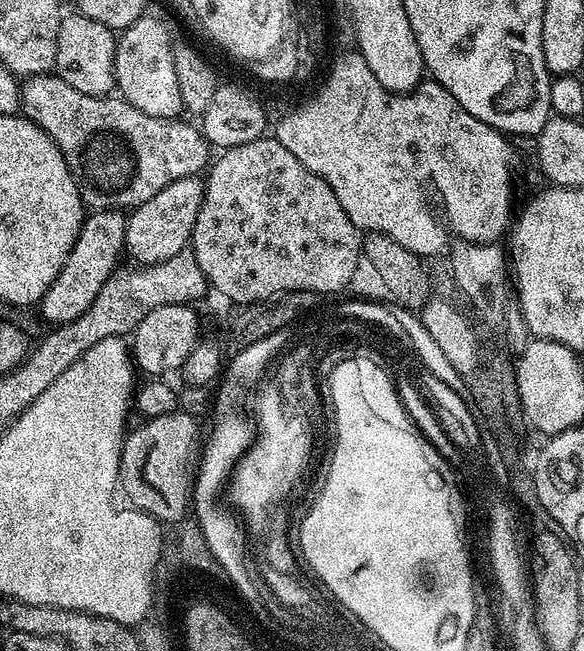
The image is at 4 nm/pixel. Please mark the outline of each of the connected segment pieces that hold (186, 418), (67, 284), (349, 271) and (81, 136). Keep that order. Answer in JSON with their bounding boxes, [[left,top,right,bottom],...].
[[119,410,202,522],[38,212,127,325],[190,138,362,306],[20,74,210,206]]

